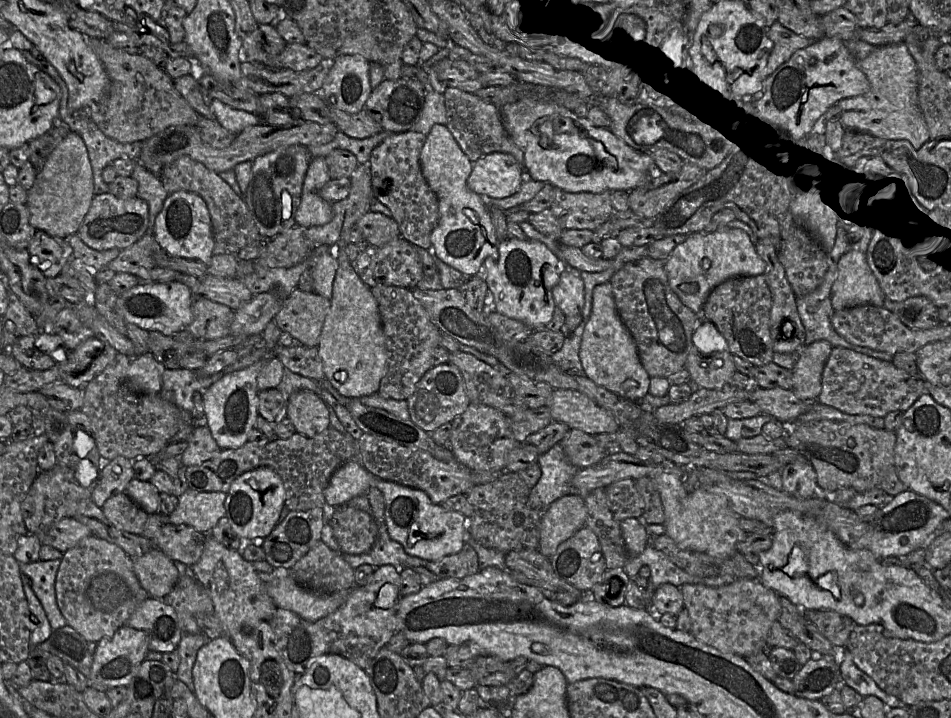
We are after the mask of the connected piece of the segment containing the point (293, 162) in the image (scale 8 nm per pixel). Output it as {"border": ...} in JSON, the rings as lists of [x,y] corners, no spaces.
{"border":[[[291,145],[252,161],[251,181],[244,193],[244,201],[260,236],[273,239],[297,226],[296,213],[301,204],[304,179],[311,159],[308,147]]]}

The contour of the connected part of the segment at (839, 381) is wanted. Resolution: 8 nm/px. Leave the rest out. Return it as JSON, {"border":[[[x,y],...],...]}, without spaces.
{"border":[[[833,347],[822,374],[822,391],[817,402],[849,415],[870,415],[884,418],[893,411],[905,412],[923,394],[929,393],[928,383],[920,374],[909,374],[898,369],[892,362],[879,360],[866,354]]]}

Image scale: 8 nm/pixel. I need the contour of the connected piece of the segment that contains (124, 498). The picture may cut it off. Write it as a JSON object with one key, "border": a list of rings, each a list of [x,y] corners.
{"border":[[[126,492],[112,495],[101,509],[115,528],[135,535],[142,534],[149,516]]]}

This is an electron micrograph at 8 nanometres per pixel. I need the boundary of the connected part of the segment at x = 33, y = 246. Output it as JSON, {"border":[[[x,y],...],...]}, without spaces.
{"border":[[[41,230],[35,232],[27,250],[46,278],[58,277],[73,255],[73,248],[66,239],[53,237]]]}

